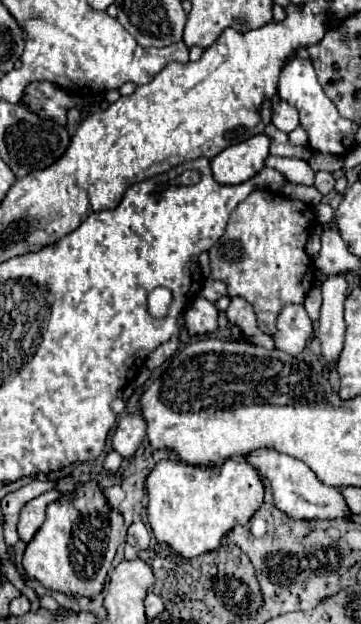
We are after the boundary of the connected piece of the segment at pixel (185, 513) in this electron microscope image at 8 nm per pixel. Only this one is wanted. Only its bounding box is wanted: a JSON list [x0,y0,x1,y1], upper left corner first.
[145,460,265,558]

